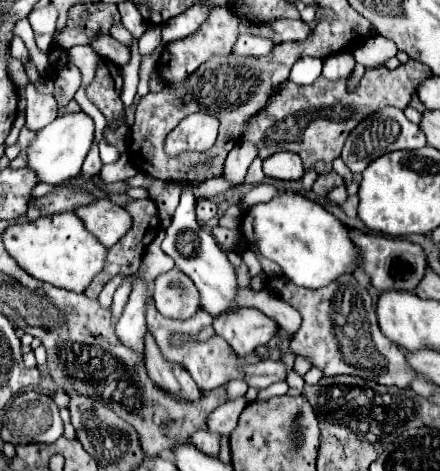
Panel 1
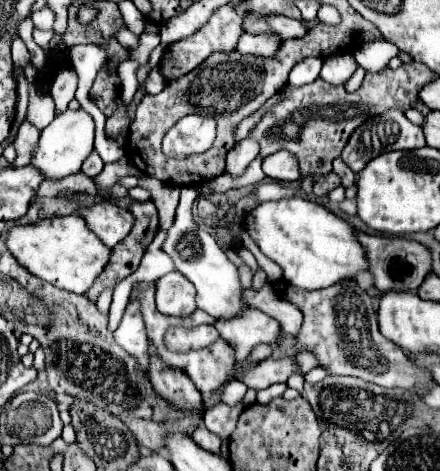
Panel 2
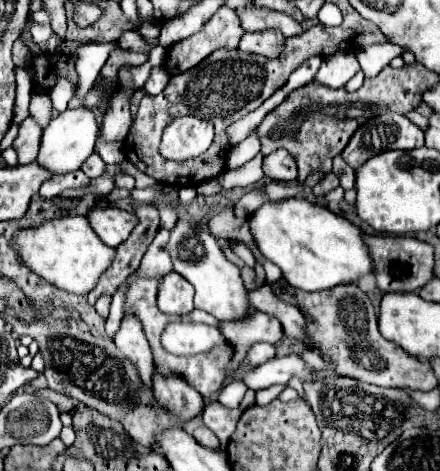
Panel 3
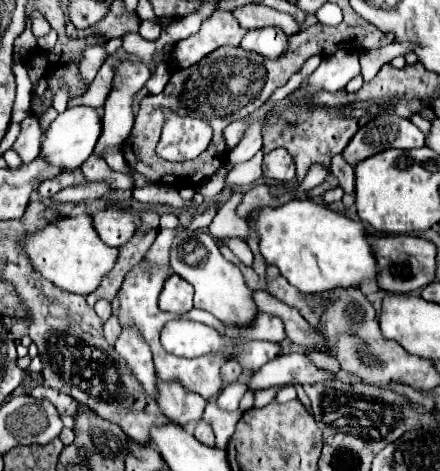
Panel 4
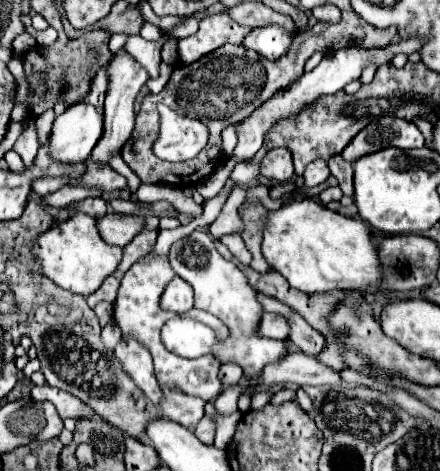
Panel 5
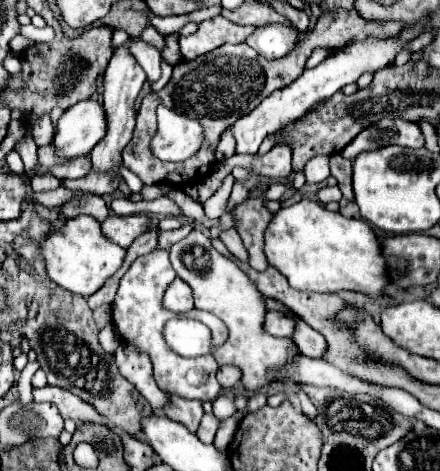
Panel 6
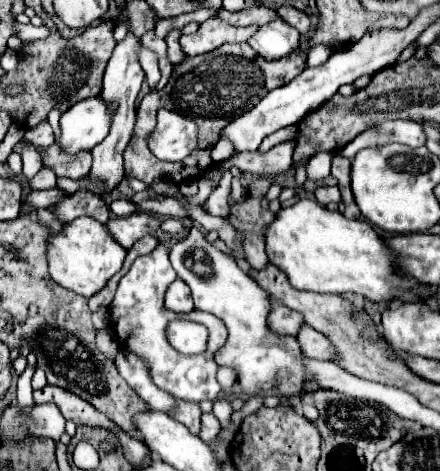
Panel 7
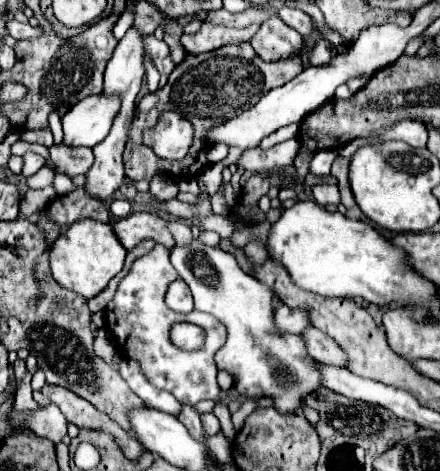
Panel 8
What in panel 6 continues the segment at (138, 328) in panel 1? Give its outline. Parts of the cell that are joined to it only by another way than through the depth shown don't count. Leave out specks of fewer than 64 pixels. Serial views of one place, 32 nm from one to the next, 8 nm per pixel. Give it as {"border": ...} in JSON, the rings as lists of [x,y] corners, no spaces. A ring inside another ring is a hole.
{"border":[[[120,344],[114,356],[120,374],[126,376],[140,390],[140,394],[152,404],[152,408],[162,408],[168,402],[168,396],[158,388],[152,376],[152,362],[146,352],[132,348],[132,344]]]}

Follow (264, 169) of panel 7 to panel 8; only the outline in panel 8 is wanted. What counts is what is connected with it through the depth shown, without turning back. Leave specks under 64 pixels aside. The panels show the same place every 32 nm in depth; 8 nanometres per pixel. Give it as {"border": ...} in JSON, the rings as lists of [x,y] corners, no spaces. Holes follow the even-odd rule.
{"border":[[[286,140],[280,142],[276,146],[272,146],[270,150],[262,150],[262,148],[254,148],[254,150],[246,150],[240,158],[238,158],[238,166],[242,166],[244,170],[252,172],[252,174],[272,174],[272,172],[282,172],[288,166],[292,166],[294,156],[298,150],[298,140]]]}

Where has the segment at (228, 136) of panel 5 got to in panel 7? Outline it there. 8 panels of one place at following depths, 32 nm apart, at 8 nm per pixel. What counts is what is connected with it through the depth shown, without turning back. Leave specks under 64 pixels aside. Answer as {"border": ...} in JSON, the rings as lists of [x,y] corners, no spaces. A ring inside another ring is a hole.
{"border":[[[220,140],[216,148],[212,148],[212,160],[214,162],[224,162],[234,154],[234,144],[230,140]]]}

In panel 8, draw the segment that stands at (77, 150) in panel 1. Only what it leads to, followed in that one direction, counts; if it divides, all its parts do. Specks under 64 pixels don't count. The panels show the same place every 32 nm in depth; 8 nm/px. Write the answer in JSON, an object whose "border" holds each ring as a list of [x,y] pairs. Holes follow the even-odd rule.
{"border":[[[96,94],[80,100],[62,116],[62,144],[70,148],[94,148],[104,136],[108,136],[116,110],[120,110],[118,96]]]}

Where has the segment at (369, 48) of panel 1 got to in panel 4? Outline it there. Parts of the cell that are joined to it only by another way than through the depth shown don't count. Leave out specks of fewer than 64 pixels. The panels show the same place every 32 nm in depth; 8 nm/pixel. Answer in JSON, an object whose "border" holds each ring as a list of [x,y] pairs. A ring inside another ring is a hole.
{"border":[[[396,42],[376,48],[376,50],[364,50],[360,56],[364,80],[372,80],[384,62],[390,62],[392,58],[396,58],[400,54],[408,54],[408,52],[412,52],[412,48],[408,44],[396,44]]]}

